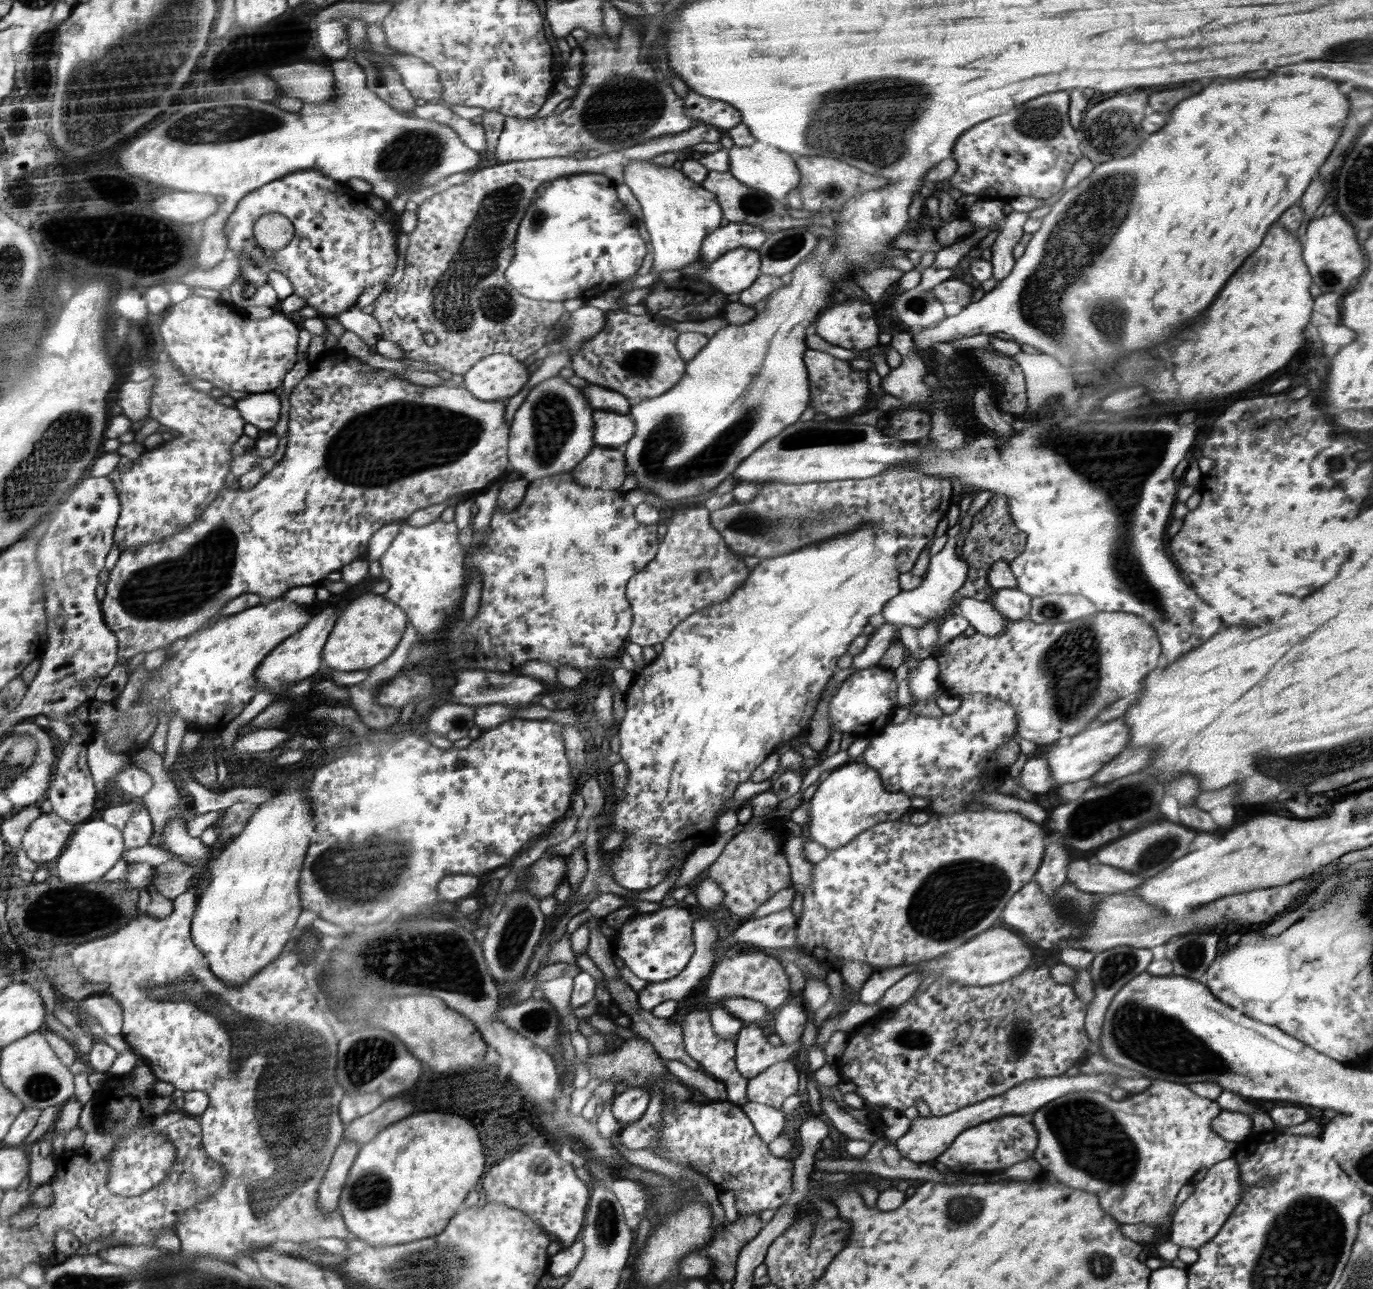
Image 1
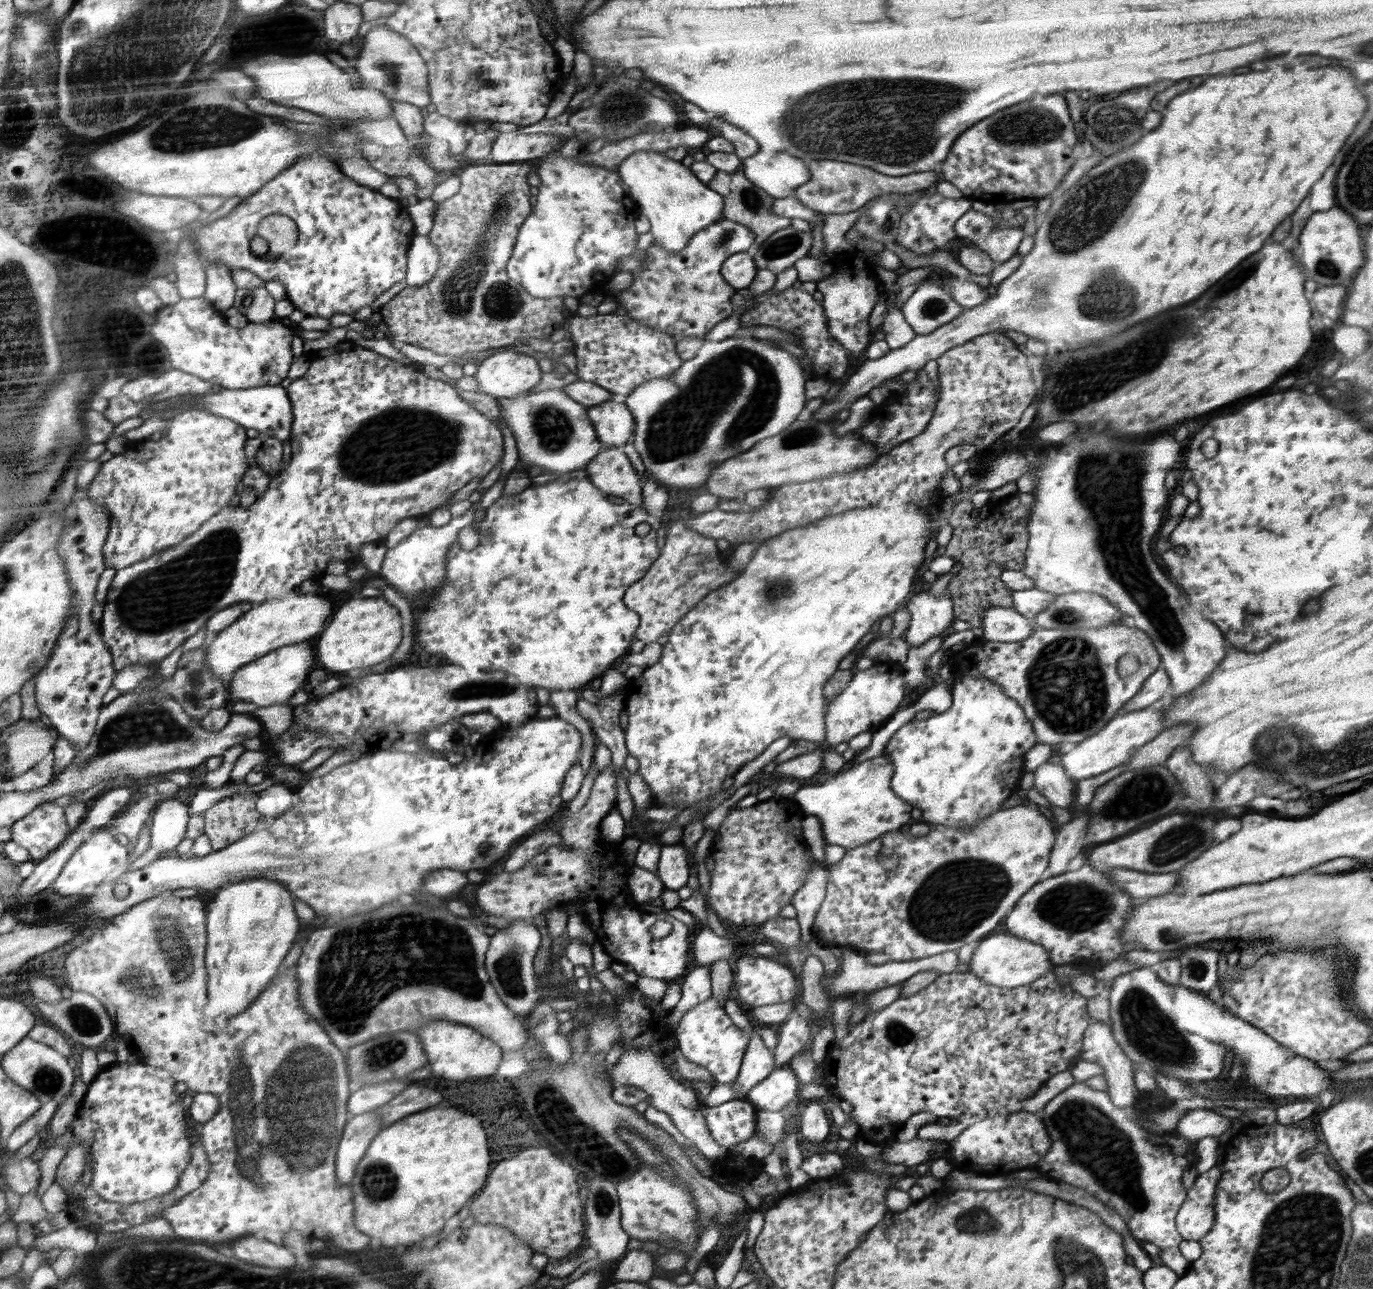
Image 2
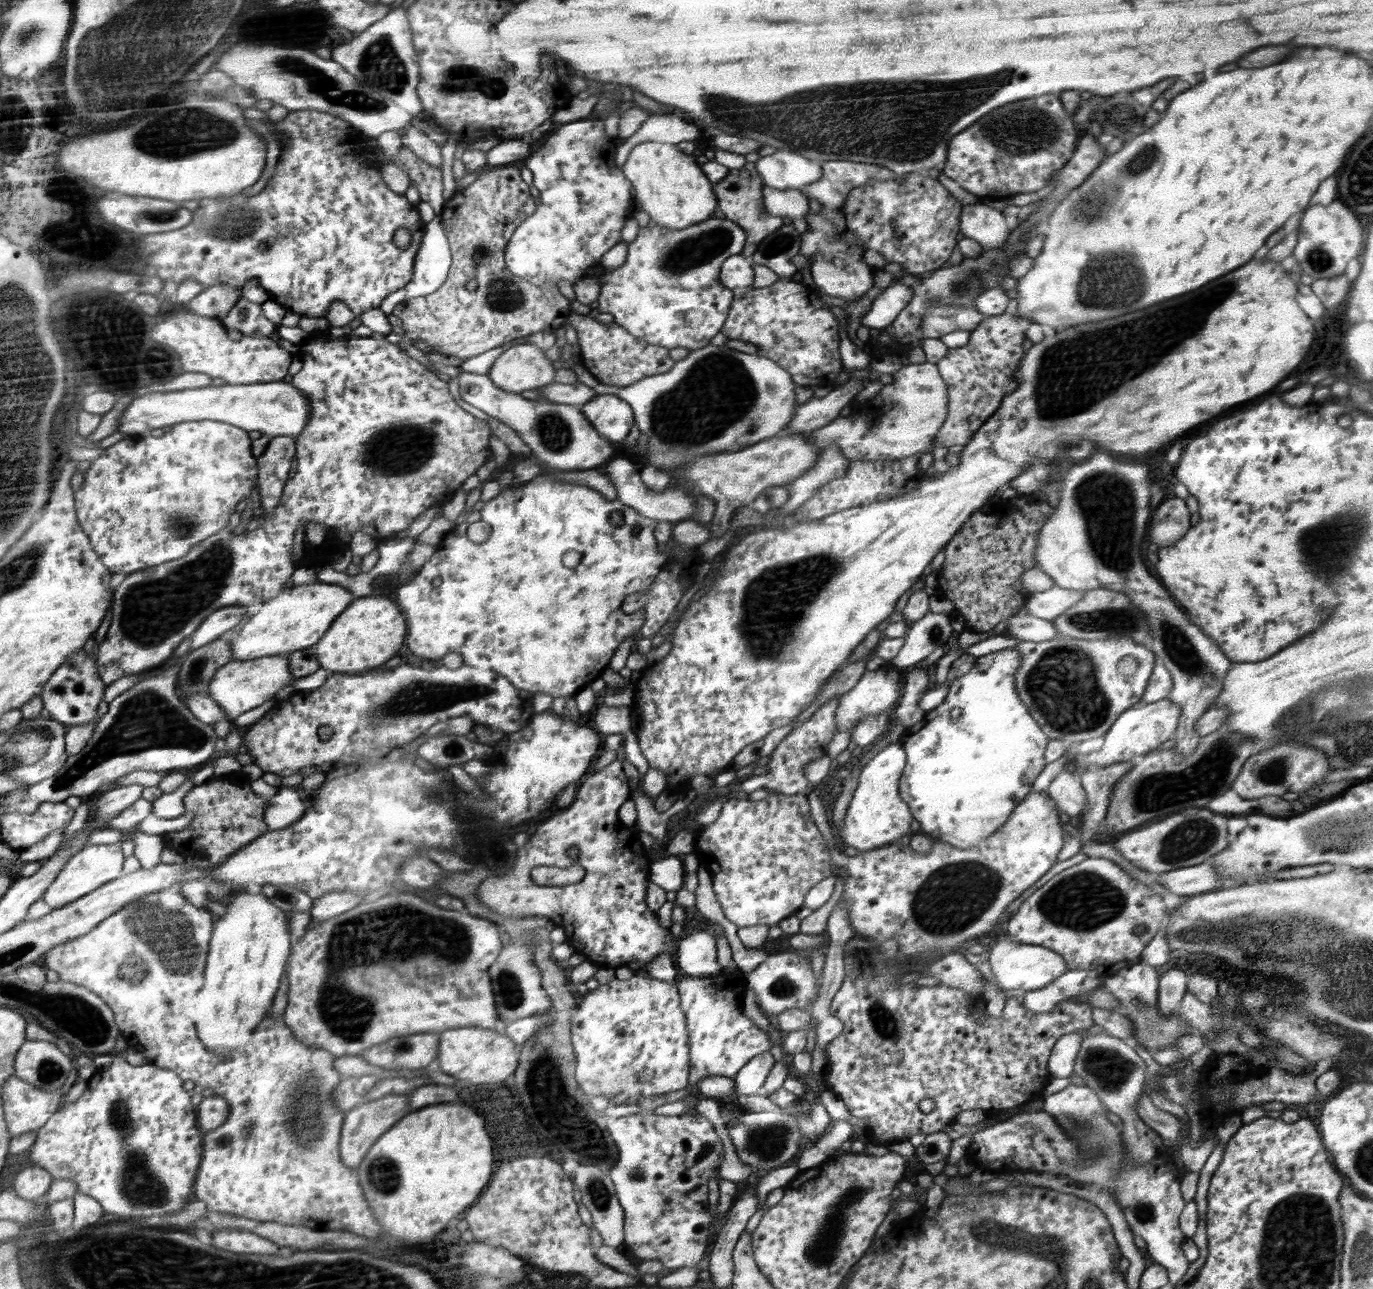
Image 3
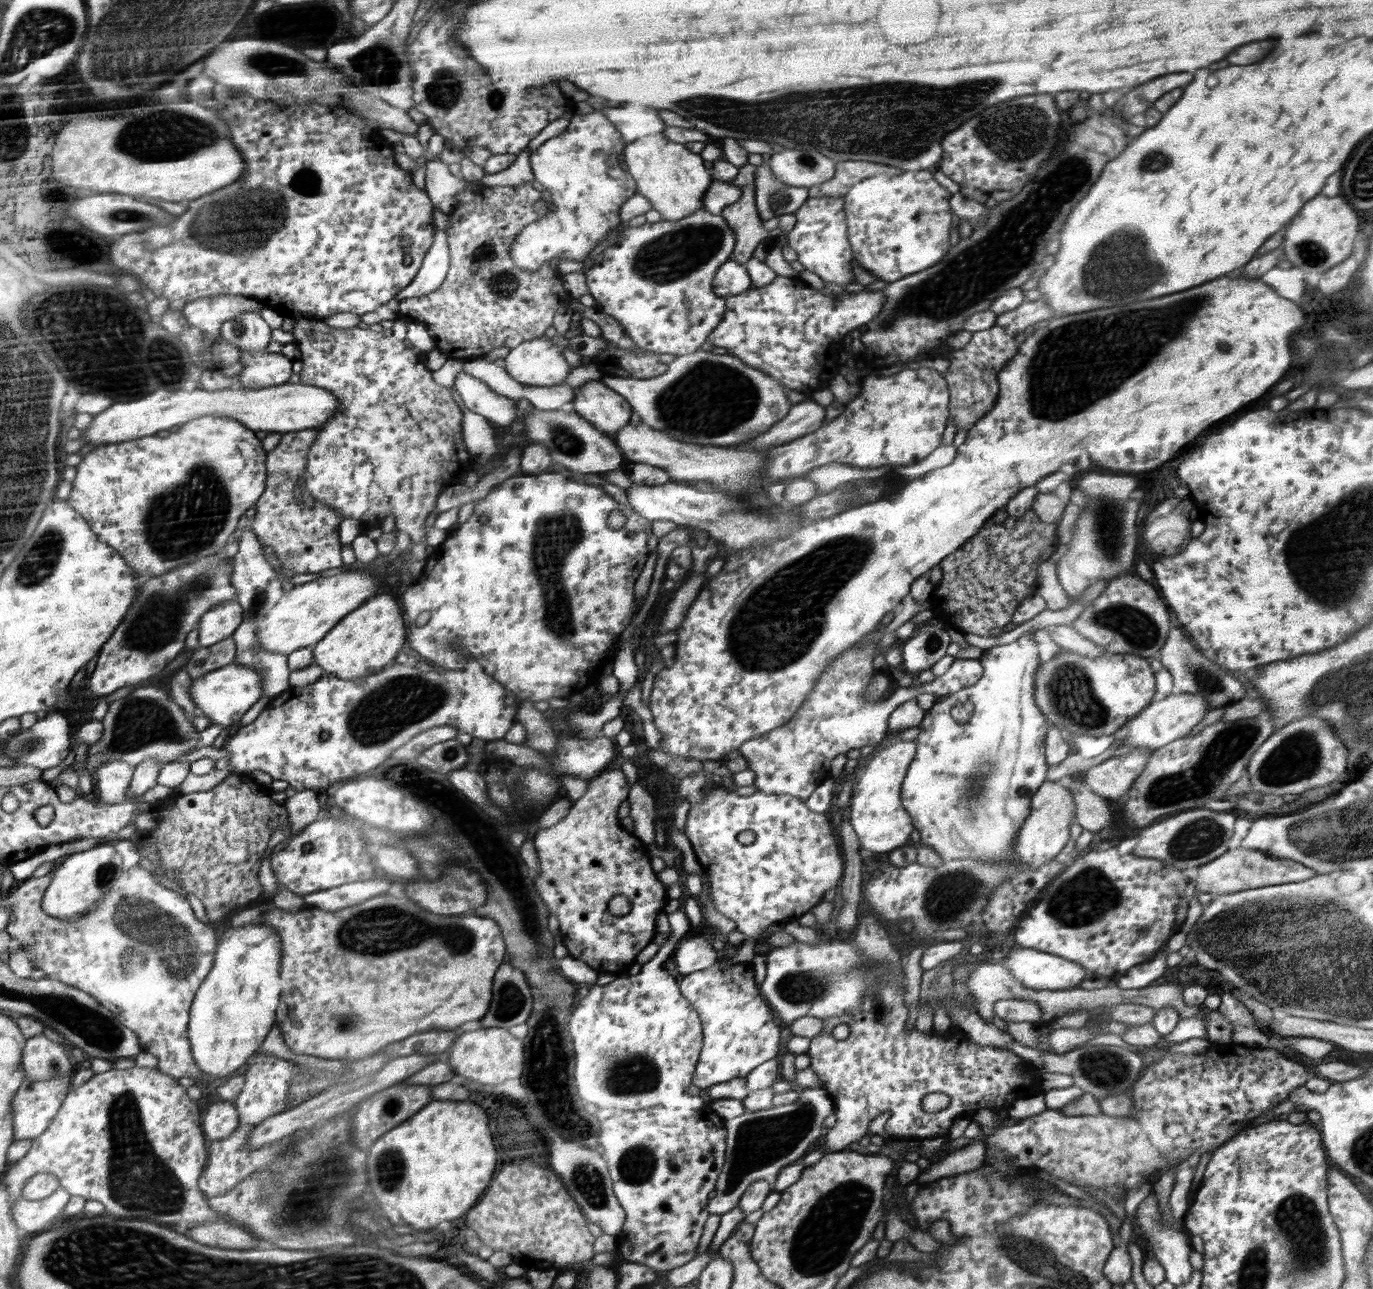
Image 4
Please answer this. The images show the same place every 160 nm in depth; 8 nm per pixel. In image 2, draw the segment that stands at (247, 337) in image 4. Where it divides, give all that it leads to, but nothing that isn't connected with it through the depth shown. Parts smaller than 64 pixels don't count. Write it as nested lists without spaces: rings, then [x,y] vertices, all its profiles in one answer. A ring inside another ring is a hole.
[[[236,288],[233,307],[242,316],[248,319],[249,323],[266,324],[270,323],[274,316],[274,298],[268,294],[266,288]]]

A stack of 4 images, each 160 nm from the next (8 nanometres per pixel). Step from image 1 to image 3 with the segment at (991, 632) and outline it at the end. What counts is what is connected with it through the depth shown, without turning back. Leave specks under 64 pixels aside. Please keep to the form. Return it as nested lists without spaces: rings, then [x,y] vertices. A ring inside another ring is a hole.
[[[1030,613],[1021,617],[1013,616],[1004,631],[1004,635],[1026,642],[1044,642],[1056,638],[1058,634],[1052,621],[1038,618]]]

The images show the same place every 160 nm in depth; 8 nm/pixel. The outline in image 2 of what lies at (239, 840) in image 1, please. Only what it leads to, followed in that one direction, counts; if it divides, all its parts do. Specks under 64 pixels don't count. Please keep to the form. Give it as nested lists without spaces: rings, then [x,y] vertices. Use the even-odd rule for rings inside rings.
[[[253,878],[222,886],[217,891],[208,905],[208,1014],[213,1020],[216,1017],[216,1022],[229,1022],[248,1009],[270,984],[272,976],[281,968],[280,962],[292,948],[300,922],[294,912],[294,896],[281,882]]]

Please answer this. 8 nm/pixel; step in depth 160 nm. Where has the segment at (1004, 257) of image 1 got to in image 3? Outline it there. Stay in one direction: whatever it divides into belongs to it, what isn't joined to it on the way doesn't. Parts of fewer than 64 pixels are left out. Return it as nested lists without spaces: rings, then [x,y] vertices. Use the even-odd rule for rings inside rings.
[[[966,204],[960,213],[960,230],[966,237],[977,240],[982,247],[1000,248],[1008,234],[1008,214],[985,204]]]

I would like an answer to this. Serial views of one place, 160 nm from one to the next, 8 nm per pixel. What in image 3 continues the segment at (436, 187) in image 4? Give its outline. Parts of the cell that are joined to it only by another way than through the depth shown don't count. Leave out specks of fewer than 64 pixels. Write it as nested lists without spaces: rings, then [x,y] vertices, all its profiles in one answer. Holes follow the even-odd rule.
[[[415,121],[406,125],[405,128],[404,135],[401,135],[402,143],[420,160],[441,169],[442,155],[440,155],[440,147],[438,147],[437,142],[430,139],[429,135],[421,128],[418,128]]]

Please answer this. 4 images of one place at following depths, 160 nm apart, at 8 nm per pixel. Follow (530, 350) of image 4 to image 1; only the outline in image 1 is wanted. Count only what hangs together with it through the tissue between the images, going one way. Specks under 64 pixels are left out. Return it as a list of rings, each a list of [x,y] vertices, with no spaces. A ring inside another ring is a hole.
[[[492,354],[476,362],[463,374],[464,384],[476,398],[508,400],[528,382],[528,370],[510,354]]]

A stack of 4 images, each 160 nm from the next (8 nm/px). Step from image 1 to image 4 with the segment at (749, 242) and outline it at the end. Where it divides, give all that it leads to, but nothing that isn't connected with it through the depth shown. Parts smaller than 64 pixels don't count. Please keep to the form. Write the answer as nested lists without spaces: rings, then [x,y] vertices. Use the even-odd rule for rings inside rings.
[[[700,209],[699,212],[690,214],[689,217],[677,221],[661,220],[656,223],[645,223],[638,227],[627,226],[619,235],[617,241],[601,252],[600,256],[595,260],[591,269],[585,273],[586,284],[588,285],[588,293],[594,297],[596,307],[608,317],[614,318],[624,330],[624,336],[628,336],[634,344],[646,351],[651,351],[654,354],[672,354],[675,356],[691,354],[697,352],[699,348],[707,342],[707,338],[714,332],[716,326],[723,321],[727,313],[727,303],[724,298],[720,298],[712,292],[712,282],[715,278],[715,272],[722,264],[731,258],[733,248],[735,247],[736,237],[730,226],[720,214],[712,214],[706,209]]]

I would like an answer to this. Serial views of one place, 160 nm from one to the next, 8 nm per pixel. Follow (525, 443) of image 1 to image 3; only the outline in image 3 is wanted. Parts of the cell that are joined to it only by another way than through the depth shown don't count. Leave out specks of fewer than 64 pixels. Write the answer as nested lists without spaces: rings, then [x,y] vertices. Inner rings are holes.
[[[461,371],[456,373],[456,377],[461,398],[514,429],[542,464],[548,462],[548,466],[560,470],[588,470],[612,460],[610,441],[602,440],[599,431],[594,430],[594,424],[590,424],[590,420],[583,414],[581,406],[550,402],[542,398],[537,401],[526,399],[520,393],[497,387],[487,374]]]

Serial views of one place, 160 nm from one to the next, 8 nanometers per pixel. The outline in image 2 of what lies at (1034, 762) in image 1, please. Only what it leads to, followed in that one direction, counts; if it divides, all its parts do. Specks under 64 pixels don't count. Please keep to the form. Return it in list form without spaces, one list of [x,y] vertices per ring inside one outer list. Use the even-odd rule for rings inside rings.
[[[1050,760],[1034,771],[1033,788],[1054,806],[1068,808],[1074,798],[1076,781],[1070,780],[1060,762]]]

